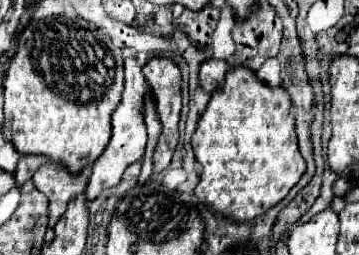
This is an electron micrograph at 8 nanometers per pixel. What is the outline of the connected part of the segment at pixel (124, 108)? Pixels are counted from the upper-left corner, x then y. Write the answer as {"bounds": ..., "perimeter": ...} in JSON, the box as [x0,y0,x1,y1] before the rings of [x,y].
{"bounds":[86,56,148,202],"perimeter":[[[128,56],[124,60],[124,90],[122,90],[122,98],[120,104],[116,106],[114,114],[112,114],[112,136],[110,142],[106,146],[106,150],[102,152],[100,160],[96,160],[92,174],[90,174],[90,182],[86,186],[86,196],[88,202],[94,202],[106,188],[112,188],[120,182],[124,170],[132,164],[142,160],[144,150],[146,150],[146,126],[144,126],[144,118],[140,114],[142,108],[142,100],[144,100],[144,92],[148,90],[148,84],[142,76],[142,66],[138,62],[136,56]]]}

